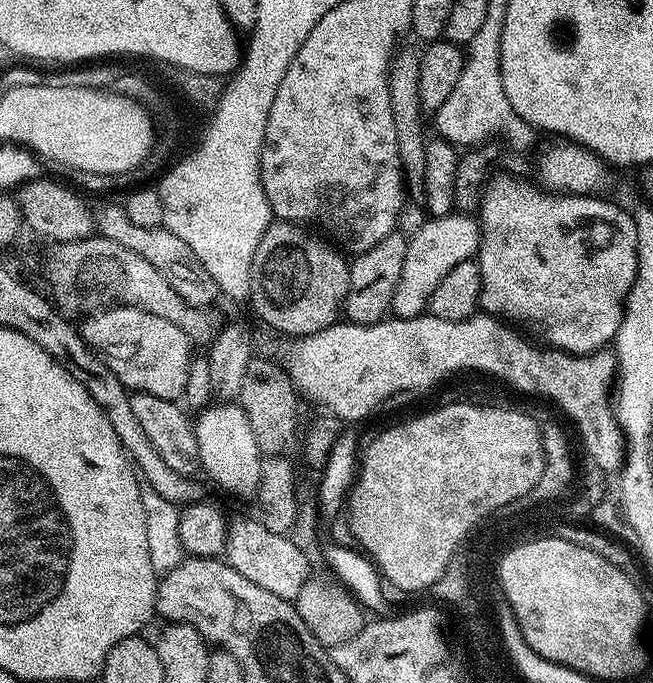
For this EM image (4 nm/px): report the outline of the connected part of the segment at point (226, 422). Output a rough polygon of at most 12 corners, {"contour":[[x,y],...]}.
{"contour":[[239,403],[195,417],[203,475],[255,497],[265,461]]}

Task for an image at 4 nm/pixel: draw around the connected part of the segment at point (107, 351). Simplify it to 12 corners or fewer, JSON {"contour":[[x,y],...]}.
{"contour":[[117,304],[82,324],[132,392],[179,401],[194,359],[178,326]]}

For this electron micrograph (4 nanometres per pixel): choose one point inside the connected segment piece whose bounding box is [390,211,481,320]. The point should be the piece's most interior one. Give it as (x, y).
(443, 242)

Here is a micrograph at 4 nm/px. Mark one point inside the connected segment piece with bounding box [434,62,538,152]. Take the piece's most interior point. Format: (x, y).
(471, 117)

